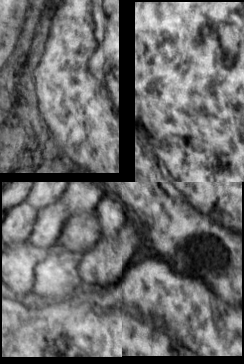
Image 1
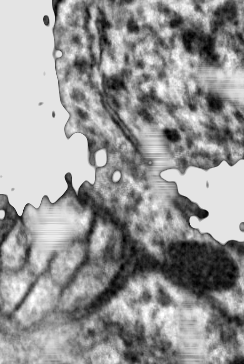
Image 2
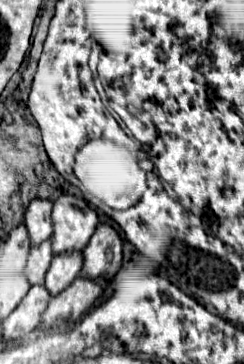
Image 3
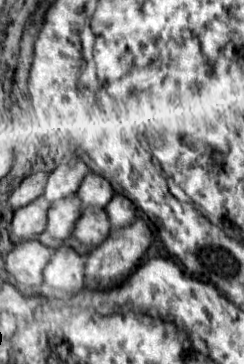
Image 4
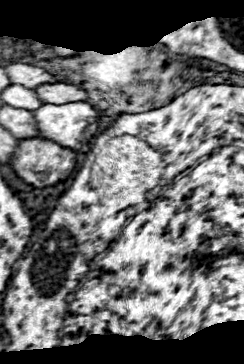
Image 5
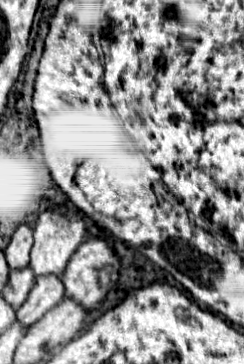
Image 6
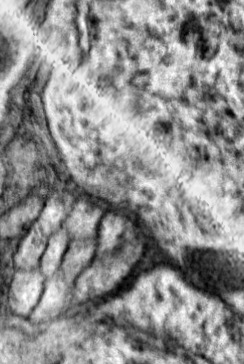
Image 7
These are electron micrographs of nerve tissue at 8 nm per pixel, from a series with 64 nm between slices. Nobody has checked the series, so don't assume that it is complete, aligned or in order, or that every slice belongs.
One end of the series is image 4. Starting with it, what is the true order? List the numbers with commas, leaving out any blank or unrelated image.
4, 1, 7, 2, 3, 5, 6

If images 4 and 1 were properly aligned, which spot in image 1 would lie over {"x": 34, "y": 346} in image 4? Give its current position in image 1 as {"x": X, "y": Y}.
{"x": 29, "y": 343}

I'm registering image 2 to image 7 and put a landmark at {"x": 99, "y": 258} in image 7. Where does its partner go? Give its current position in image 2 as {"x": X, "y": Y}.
{"x": 94, "y": 255}

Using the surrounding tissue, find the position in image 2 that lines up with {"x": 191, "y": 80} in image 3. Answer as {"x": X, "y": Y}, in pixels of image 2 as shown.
{"x": 193, "y": 78}

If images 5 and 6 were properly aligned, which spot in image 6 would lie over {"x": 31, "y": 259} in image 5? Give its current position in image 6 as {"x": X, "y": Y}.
{"x": 192, "y": 285}

